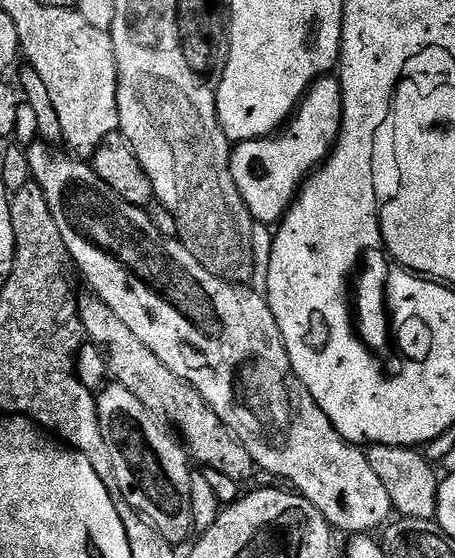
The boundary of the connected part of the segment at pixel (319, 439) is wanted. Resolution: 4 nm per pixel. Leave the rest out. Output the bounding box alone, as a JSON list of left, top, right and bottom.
[26,143,394,534]

